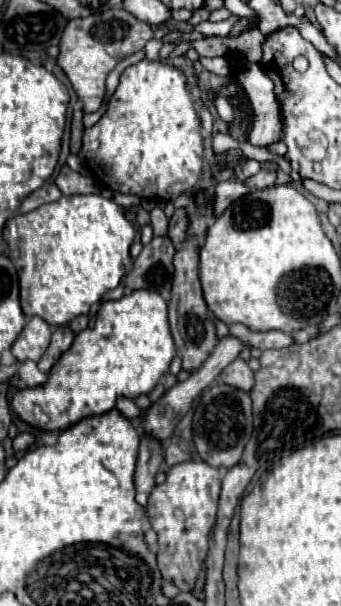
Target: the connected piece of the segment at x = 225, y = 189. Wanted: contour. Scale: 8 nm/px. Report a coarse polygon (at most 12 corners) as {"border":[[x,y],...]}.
{"border":[[238,179],[214,187],[214,215],[224,213],[232,201],[254,191]]}

